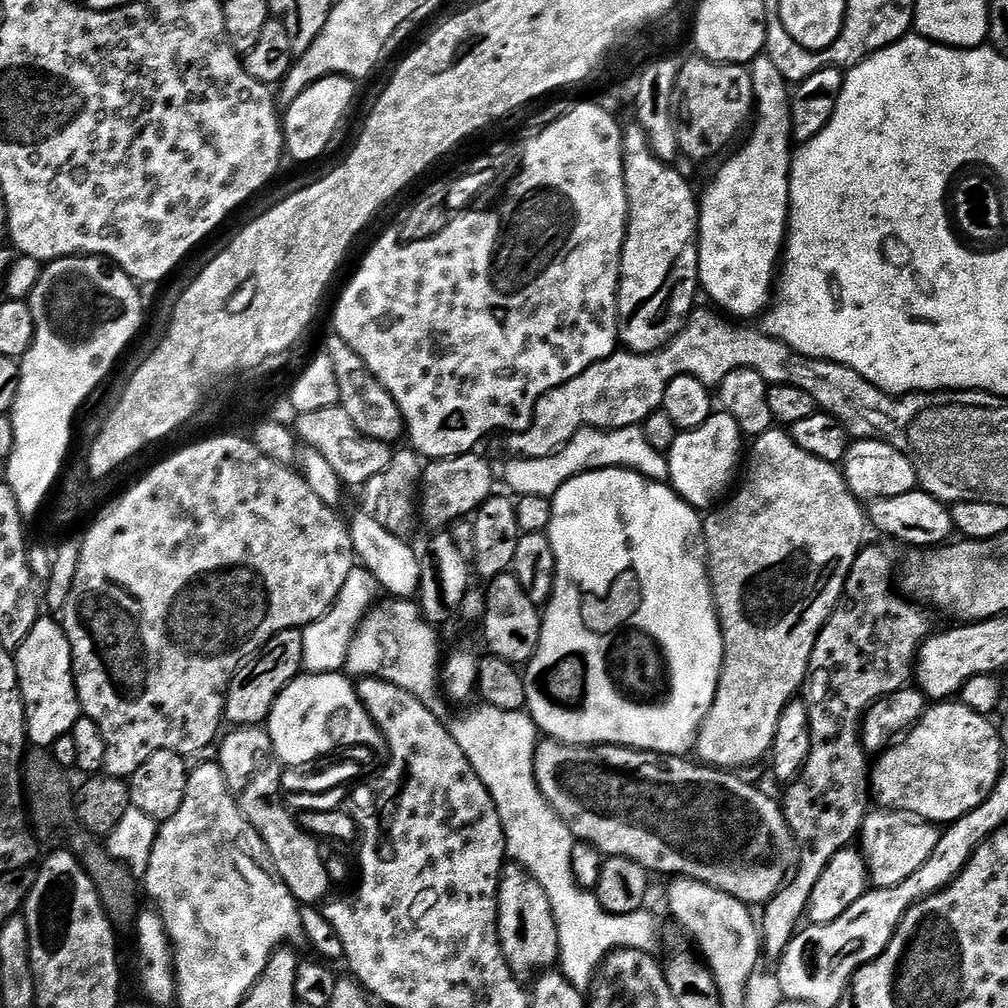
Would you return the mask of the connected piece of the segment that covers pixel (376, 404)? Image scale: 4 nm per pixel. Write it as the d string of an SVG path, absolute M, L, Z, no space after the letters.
M335 334L329 336L326 354L334 362L334 374L338 374L340 407L346 410L346 414L350 414L354 426L358 426L362 434L389 442L395 442L399 436L401 439L406 432L404 419L398 410L398 402L394 402L390 390L386 390L386 386L382 386L382 382L374 378L369 361L365 357L363 360L360 357L363 355L345 337Z

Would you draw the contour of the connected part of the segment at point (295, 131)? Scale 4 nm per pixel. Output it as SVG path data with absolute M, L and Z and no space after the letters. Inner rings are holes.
M326 76L302 90L302 94L298 94L298 98L294 98L294 102L287 105L282 112L284 147L287 155L293 156L300 164L308 164L311 160L318 159L331 146L336 131L343 126L344 119L347 118L348 111L356 100L356 88L358 88L357 81L350 76Z

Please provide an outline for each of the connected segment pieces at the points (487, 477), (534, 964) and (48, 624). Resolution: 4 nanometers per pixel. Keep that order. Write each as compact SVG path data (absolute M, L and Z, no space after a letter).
M475 451L465 452L462 456L433 459L423 465L422 491L418 496L418 508L432 530L440 530L453 522L468 518L481 508L493 495L492 464Z
M517 862L505 863L500 875L496 921L502 954L517 980L527 981L527 976L535 977L559 961L558 922L554 922L550 898L546 898L546 890L542 890L538 878L534 878Z
M41 618L34 622L30 634L15 649L16 669L24 709L28 715L28 738L35 747L51 749L58 738L69 735L80 721L82 709L76 693L76 675L72 669L70 638L59 619Z

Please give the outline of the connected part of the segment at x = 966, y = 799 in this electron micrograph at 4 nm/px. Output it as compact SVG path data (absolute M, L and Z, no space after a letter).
M936 702L925 708L922 718L914 727L903 733L902 738L897 739L891 746L885 747L883 749L885 752L877 760L875 757L874 763L870 768L870 792L874 797L875 803L881 808L890 808L898 812L909 812L915 816L920 816L923 820L928 820L931 824L937 826L947 826L954 823L958 818L962 818L966 814L973 812L974 809L986 800L990 794L990 790L994 790L994 786L1000 777L1002 762L1006 759L1006 749L1004 749L1000 741L997 725L992 725L992 722L989 717L970 710L970 706L966 706L963 702Z

